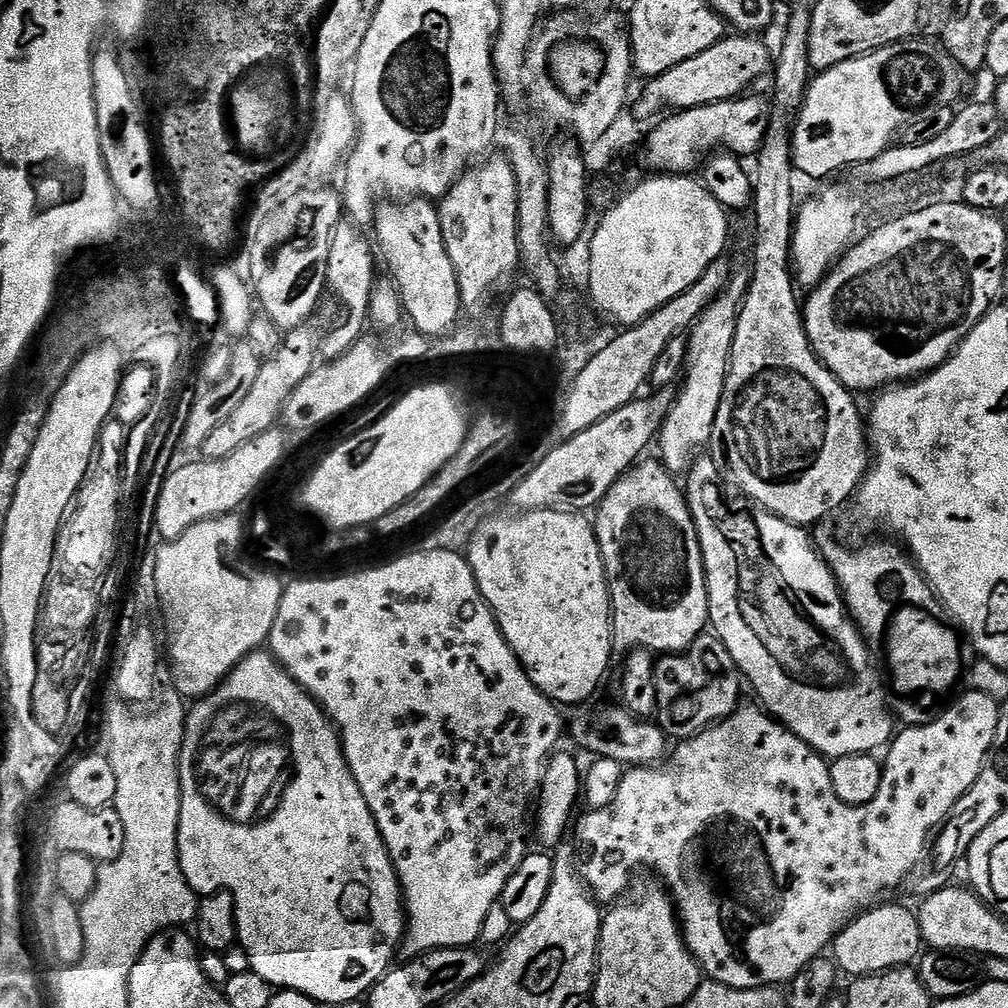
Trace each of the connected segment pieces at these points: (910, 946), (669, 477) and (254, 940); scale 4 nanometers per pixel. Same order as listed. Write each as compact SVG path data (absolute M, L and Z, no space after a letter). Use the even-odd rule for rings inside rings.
M883 904L861 912L836 936L830 952L841 973L849 972L852 978L876 976L891 968L911 965L921 955L922 937L917 913L900 904Z
M645 459L625 472L624 477L606 494L606 498L598 505L594 516L596 541L600 543L600 553L604 559L604 573L608 576L608 592L612 596L612 635L615 643L624 650L644 648L653 654L683 654L699 636L705 635L709 627L708 619L708 583L704 573L704 559L700 549L700 539L696 533L696 523L692 521L692 512L688 508L685 493L676 485L677 477L664 467L659 459Z
M268 650L251 652L210 695L200 697L191 707L184 718L184 741L180 751L180 821L176 843L185 882L201 897L213 892L230 893L236 904L239 947L244 948L250 958L251 972L258 974L258 978L266 978L273 989L301 992L320 1006L348 1004L359 996L367 997L393 967L396 951L401 951L406 936L406 909L392 856L358 782L352 777L336 725Z

